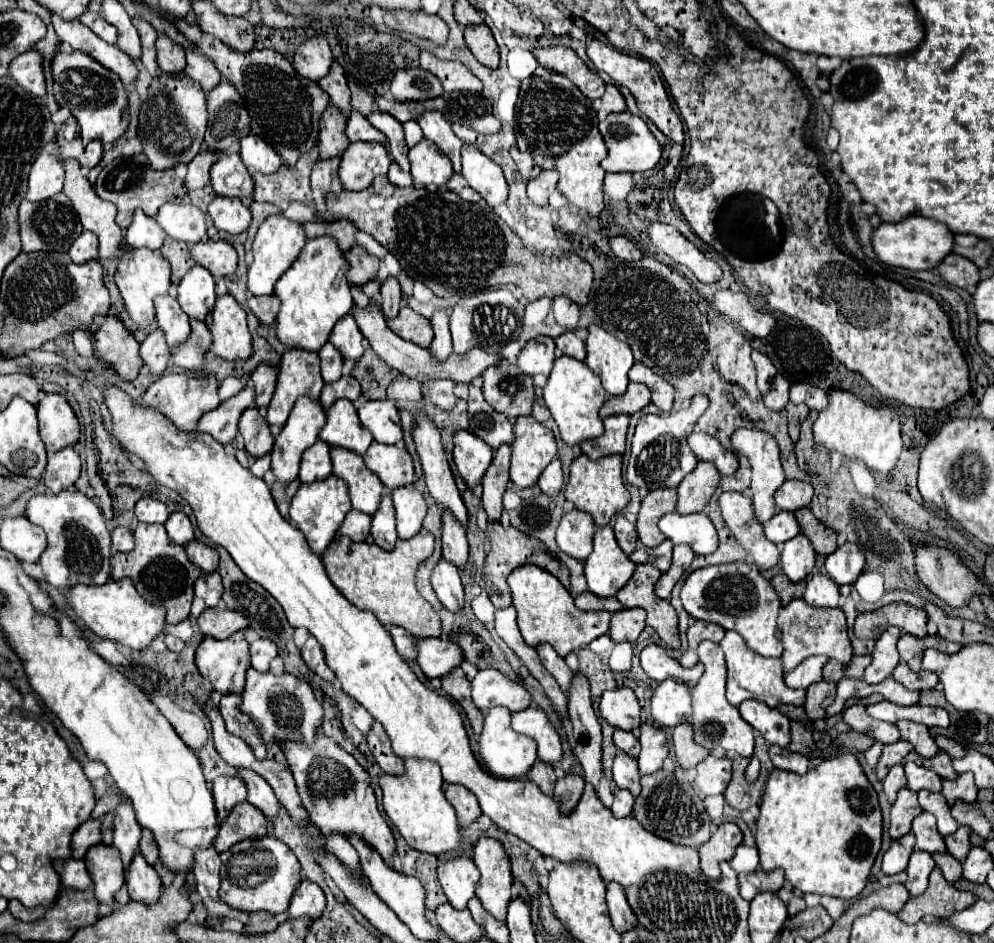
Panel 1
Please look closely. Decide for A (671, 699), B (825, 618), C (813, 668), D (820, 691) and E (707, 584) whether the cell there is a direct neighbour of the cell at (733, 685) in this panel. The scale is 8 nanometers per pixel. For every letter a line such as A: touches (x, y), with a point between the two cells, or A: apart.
A: apart
B: touches (781, 665)
C: touches (789, 686)
D: touches (805, 697)
E: touches (748, 646)

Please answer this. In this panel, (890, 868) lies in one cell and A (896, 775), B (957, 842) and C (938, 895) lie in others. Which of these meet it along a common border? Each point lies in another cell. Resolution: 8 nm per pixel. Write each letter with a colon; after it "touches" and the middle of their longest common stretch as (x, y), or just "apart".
A: apart
B: apart
C: apart

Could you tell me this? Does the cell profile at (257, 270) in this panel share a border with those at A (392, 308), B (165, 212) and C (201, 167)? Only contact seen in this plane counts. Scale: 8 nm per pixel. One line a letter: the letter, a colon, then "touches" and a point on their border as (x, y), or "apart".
A: apart
B: apart
C: apart

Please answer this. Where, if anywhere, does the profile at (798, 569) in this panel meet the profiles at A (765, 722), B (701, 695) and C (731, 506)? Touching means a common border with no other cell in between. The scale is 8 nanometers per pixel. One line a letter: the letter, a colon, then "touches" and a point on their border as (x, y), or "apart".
A: apart
B: apart
C: touches (779, 556)

